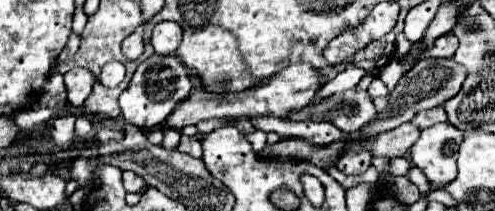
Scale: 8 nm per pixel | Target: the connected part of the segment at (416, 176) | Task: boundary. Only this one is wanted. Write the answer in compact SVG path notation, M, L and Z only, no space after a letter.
M413 166L411 168L411 172L407 174L407 178L421 190L421 192L427 192L429 188L431 188L431 184L429 184L429 180L423 176L423 172L419 170L419 168Z

